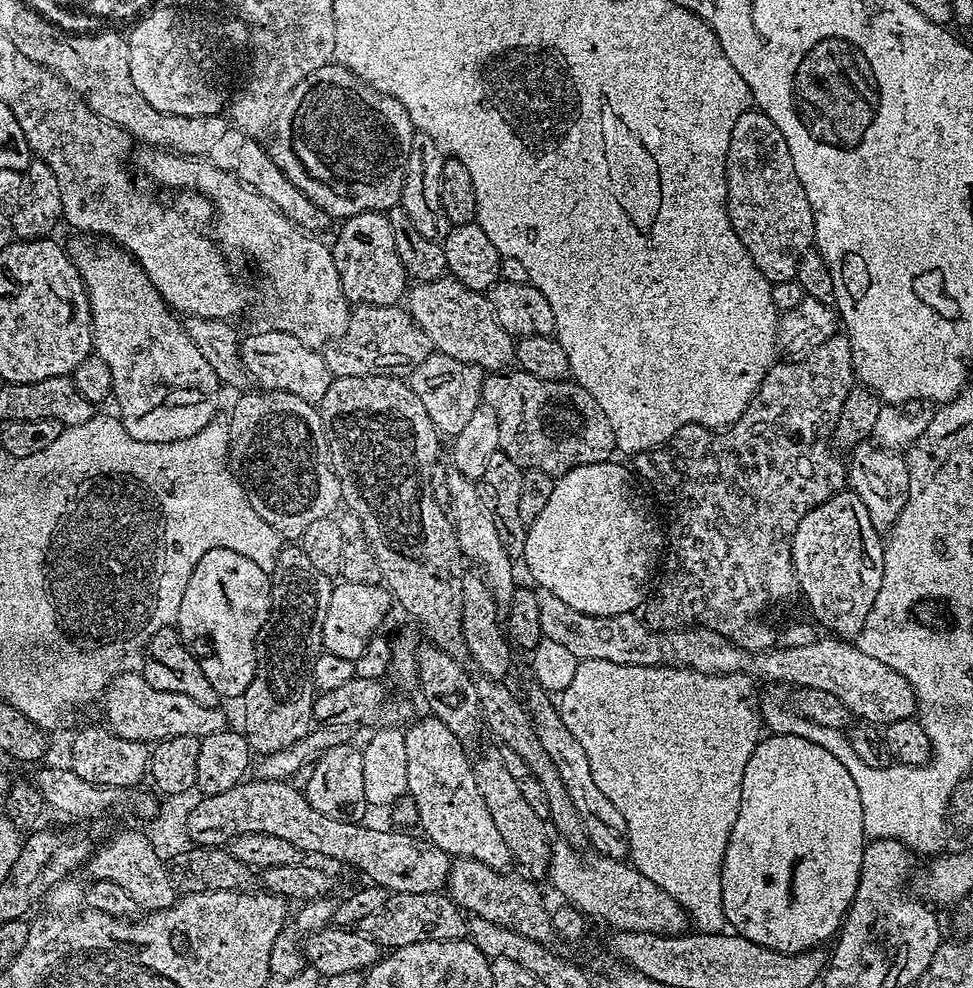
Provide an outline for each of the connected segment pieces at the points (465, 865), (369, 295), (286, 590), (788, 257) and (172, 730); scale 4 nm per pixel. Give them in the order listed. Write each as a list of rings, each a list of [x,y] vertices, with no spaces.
[[[456,858],[448,871],[446,892],[465,913],[481,916],[486,922],[494,922],[498,926],[506,926],[506,930],[526,934],[526,938],[547,941],[553,935],[549,905],[544,905],[536,889],[539,887],[527,875],[519,875],[515,876],[512,870],[491,868],[477,860]]]
[[[363,212],[347,217],[341,224],[344,225],[331,249],[338,266],[338,278],[342,282],[344,297],[349,305],[399,305],[406,296],[406,277],[402,258],[398,258],[398,250],[394,250],[394,230],[390,230],[387,215],[382,212]]]
[[[298,546],[281,547],[270,579],[270,623],[258,656],[256,673],[242,697],[242,731],[248,738],[249,748],[260,756],[294,746],[294,742],[298,742],[314,727],[312,671],[314,662],[324,651],[322,622],[326,618],[326,606],[330,606],[330,594],[334,587],[333,577],[317,570]]]
[[[749,110],[734,122],[734,130],[730,134],[730,150],[726,154],[726,182],[728,183],[728,217],[750,258],[754,258],[754,266],[762,270],[762,274],[773,284],[795,280],[798,262],[802,262],[802,254],[813,247],[816,239],[814,230],[814,214],[810,202],[806,198],[806,190],[802,182],[798,182],[798,174],[794,170],[794,158],[790,158],[790,150],[786,147],[786,138],[782,138],[782,130],[770,122],[770,118],[759,110]]]
[[[127,672],[113,680],[108,691],[102,697],[104,712],[108,715],[107,727],[114,734],[131,740],[143,740],[145,742],[159,742],[178,738],[179,736],[209,736],[215,732],[225,731],[223,707],[202,706],[202,702],[194,702],[194,698],[186,698],[186,694],[170,694],[170,690],[154,690],[150,682],[140,672]]]

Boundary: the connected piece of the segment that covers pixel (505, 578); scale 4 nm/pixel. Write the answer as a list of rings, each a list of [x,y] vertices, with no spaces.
[[[452,470],[447,473],[450,478],[450,500],[447,511],[456,537],[460,543],[460,551],[469,561],[477,564],[479,575],[484,577],[494,594],[497,609],[506,610],[510,606],[510,598],[518,587],[518,580],[512,573],[513,557],[506,554],[506,546],[502,546],[502,538],[498,538],[498,529],[494,526],[494,518],[490,518],[490,510],[486,510],[486,502],[482,502],[477,481],[468,480],[461,472]]]

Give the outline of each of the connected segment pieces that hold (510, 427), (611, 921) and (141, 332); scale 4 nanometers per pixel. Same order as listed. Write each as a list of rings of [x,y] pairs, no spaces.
[[[512,371],[507,374],[485,375],[480,395],[481,401],[492,408],[498,418],[500,451],[505,452],[521,469],[540,468],[553,478],[559,478],[578,466],[603,464],[613,459],[612,452],[617,451],[614,430],[610,430],[610,422],[606,414],[602,414],[602,406],[598,406],[598,402],[594,402],[594,398],[590,398],[590,394],[586,394],[580,384],[571,379],[543,380],[534,378],[534,374]]]
[[[568,842],[553,843],[547,879],[552,880],[553,886],[564,895],[561,897],[583,912],[585,917],[601,916],[612,930],[663,936],[681,935],[687,929],[684,927],[689,927],[690,917],[684,907],[674,902],[666,890],[654,886],[654,882],[633,868],[631,863],[595,854],[583,856],[576,848],[579,847]]]
[[[80,238],[70,248],[70,255],[88,290],[92,311],[92,350],[95,356],[106,362],[106,366],[110,366],[111,399],[116,400],[115,411],[120,425],[138,444],[169,444],[198,434],[198,430],[217,419],[216,407],[220,404],[219,392],[222,391],[218,374],[214,374],[210,362],[202,358],[198,346],[190,342],[190,334],[186,334],[177,313],[160,297],[138,261],[111,242],[101,243],[104,245],[92,252],[92,246],[86,240],[89,239]]]

